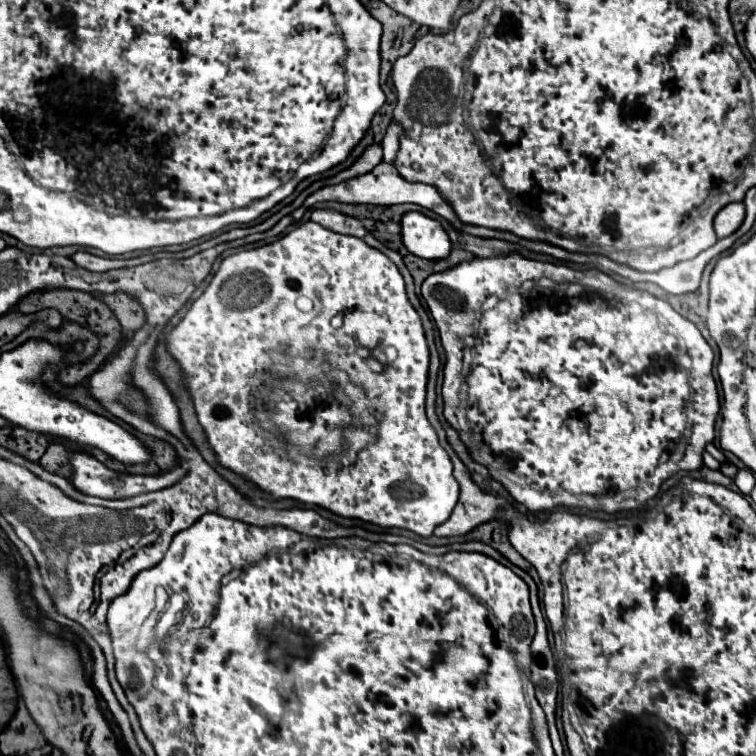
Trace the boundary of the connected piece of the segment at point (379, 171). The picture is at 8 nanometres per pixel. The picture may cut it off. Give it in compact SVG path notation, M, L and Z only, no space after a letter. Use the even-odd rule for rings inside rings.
M379 163L371 173L367 175L361 175L361 177L353 177L349 181L343 181L339 185L331 185L331 187L323 187L319 189L317 193L313 193L311 197L307 197L307 201L303 203L301 209L297 209L293 215L287 215L283 217L271 231L267 233L257 233L255 235L255 241L263 241L267 237L277 237L289 223L293 221L299 221L303 217L303 213L307 209L311 209L315 203L321 203L321 201L339 201L339 203L359 203L359 205L381 205L381 207L391 207L391 205L403 205L403 203L415 203L423 209L429 209L433 213L437 213L441 219L449 221L457 231L467 231L471 235L471 231L479 229L479 227L467 227L463 223L459 223L455 219L455 213L451 211L451 207L447 207L447 203L443 203L443 197L431 187L431 185L423 185L423 183L407 183L405 179L399 179L399 175L395 175L395 167L391 167L391 163ZM297 215L297 217L295 217Z

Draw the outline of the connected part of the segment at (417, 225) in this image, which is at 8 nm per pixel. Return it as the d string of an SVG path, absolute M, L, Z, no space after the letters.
M419 211L403 215L401 233L403 233L403 245L417 257L439 261L447 259L451 253L451 241L441 223L425 217Z

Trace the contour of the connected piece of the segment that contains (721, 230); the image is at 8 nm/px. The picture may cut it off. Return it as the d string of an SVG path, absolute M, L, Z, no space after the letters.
M729 203L727 207L723 207L717 217L715 217L715 233L719 239L729 237L731 233L735 233L739 229L739 225L745 219L745 205L743 203Z

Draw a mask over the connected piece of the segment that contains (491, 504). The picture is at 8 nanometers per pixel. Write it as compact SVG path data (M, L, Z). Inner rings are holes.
M445 447L449 453L453 465L455 465L455 479L461 485L459 501L447 519L447 523L439 525L435 529L437 537L453 537L453 535L467 535L475 527L489 523L491 519L499 519L499 507L501 501L497 495L489 495L489 491L483 491L479 485L473 483L467 467L463 461L455 455L451 447Z

